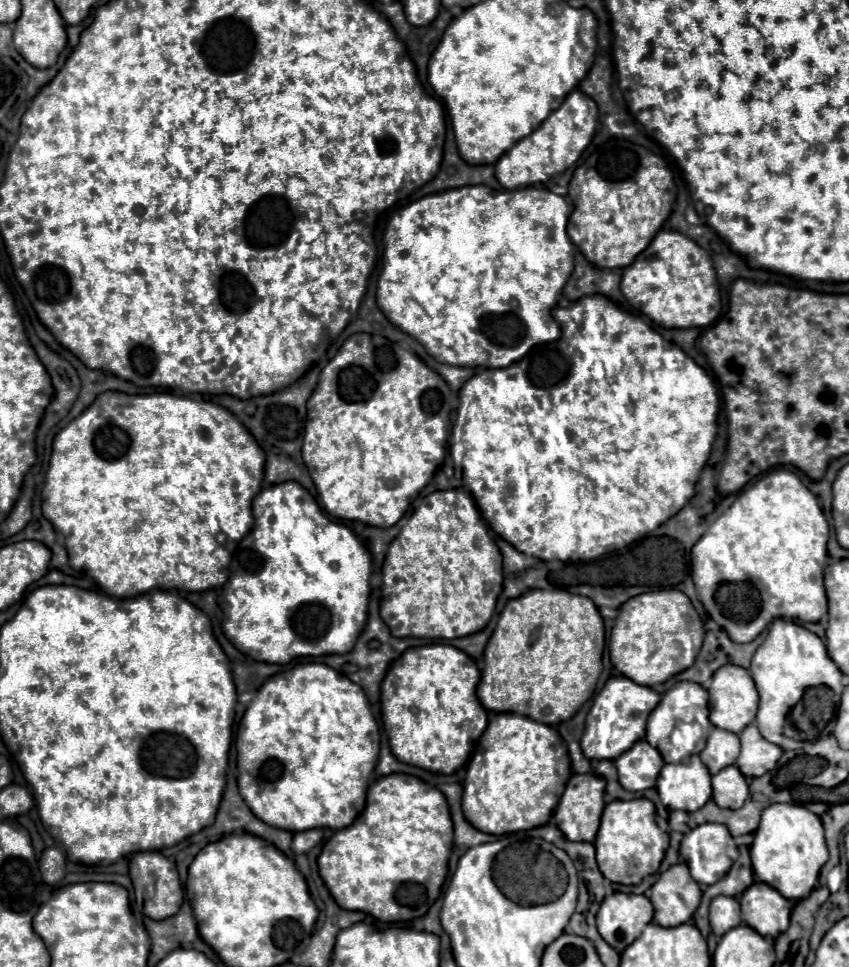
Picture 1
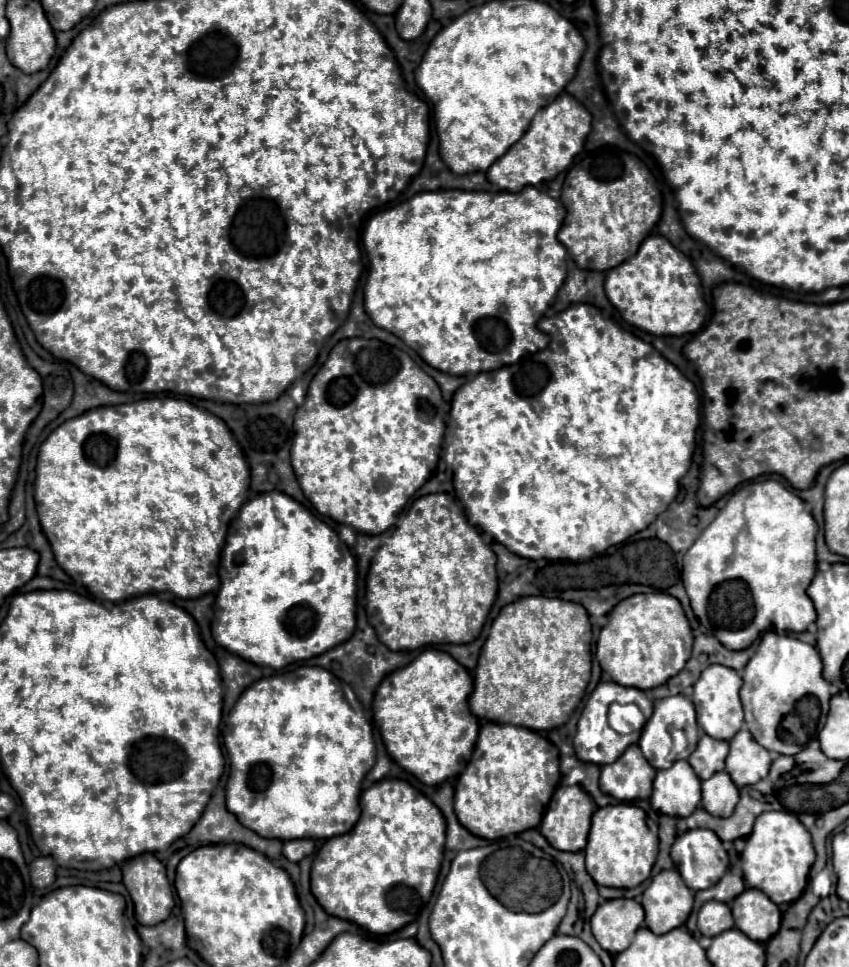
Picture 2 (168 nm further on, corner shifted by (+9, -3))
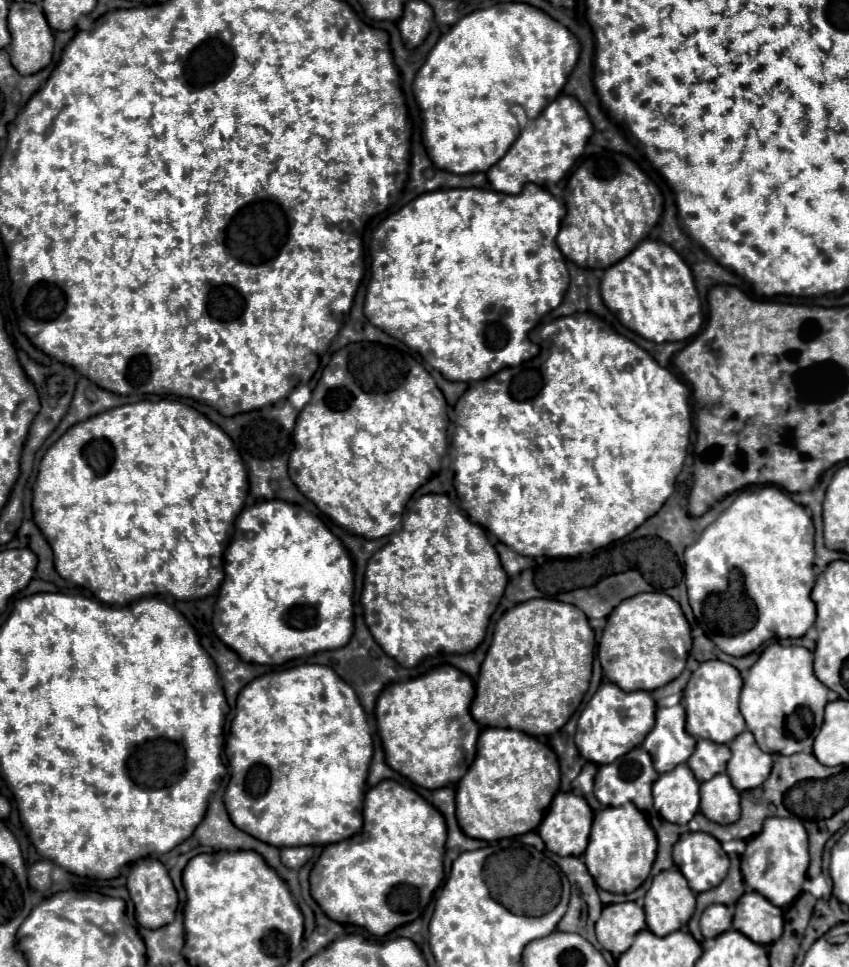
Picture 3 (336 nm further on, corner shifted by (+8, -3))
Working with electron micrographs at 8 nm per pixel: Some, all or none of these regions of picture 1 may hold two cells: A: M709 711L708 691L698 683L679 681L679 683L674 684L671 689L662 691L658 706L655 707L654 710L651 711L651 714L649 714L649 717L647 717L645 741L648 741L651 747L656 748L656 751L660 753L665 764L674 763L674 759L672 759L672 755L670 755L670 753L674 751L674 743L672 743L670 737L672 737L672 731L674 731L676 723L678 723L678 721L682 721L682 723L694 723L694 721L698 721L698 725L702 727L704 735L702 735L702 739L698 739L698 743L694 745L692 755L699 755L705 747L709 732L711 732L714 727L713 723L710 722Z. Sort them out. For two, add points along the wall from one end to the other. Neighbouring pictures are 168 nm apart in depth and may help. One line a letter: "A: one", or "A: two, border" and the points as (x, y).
A: one

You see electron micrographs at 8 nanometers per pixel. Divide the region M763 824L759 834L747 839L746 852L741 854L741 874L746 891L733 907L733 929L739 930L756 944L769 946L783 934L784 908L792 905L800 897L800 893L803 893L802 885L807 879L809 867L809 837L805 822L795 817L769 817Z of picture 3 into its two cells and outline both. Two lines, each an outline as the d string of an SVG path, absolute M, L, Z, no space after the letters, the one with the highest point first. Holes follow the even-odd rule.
M769 817L763 824L759 834L747 839L746 852L741 854L741 874L744 877L746 890L763 894L764 898L775 903L775 906L784 909L792 905L800 897L800 893L803 893L802 885L807 879L809 867L809 837L805 822L795 817Z
M746 890L733 908L733 929L752 942L769 946L783 934L784 909L775 906L763 894Z

